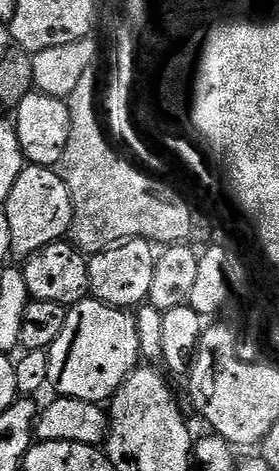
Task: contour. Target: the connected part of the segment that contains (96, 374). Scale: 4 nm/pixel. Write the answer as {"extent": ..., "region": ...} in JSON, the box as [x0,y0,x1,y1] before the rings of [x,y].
{"extent":[48,297,142,404],"region":[[[92,297],[72,304],[68,312],[67,325],[63,325],[63,333],[59,333],[53,346],[48,348],[51,376],[55,377],[55,387],[57,383],[56,394],[67,399],[108,404],[127,376],[137,370],[139,360],[142,358],[135,318],[128,310],[112,307]]]}

